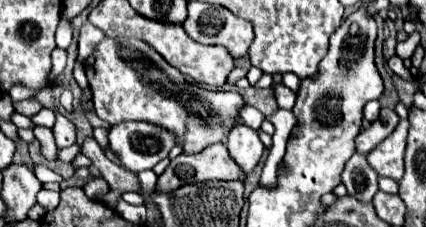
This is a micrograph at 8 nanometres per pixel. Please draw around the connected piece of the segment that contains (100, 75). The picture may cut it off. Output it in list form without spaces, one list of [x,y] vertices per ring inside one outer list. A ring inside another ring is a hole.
[[[106,37],[85,61],[85,71],[92,103],[100,119],[110,125],[120,121],[150,121],[172,129],[184,153],[198,153],[212,143],[224,141],[230,129],[240,121],[244,99],[238,93],[208,91],[186,83],[178,69],[140,39],[120,37],[120,41],[116,41]]]

